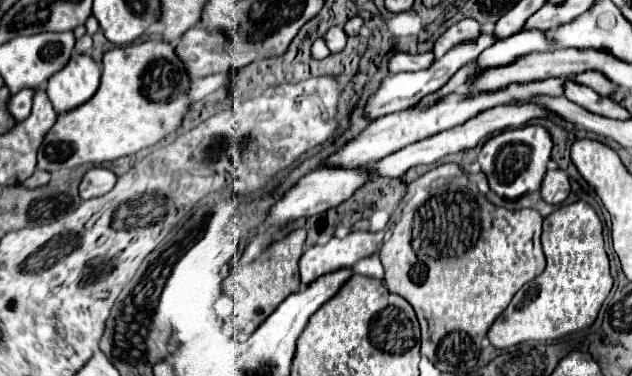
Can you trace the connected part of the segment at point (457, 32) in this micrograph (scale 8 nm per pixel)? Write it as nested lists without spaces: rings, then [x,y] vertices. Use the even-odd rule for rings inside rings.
[[[462,19],[460,23],[452,25],[436,43],[434,43],[434,55],[436,59],[442,57],[444,53],[450,51],[452,45],[458,45],[458,41],[474,41],[474,37],[478,37],[478,33],[482,33],[482,25],[478,25],[478,21],[474,19]]]

